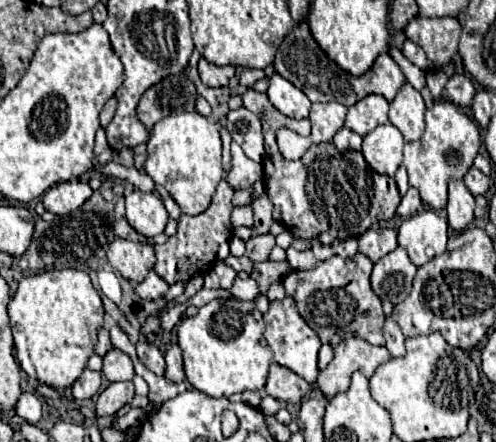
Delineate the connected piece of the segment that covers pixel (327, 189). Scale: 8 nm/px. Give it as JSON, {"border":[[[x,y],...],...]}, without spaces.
{"border":[[[248,88],[248,94],[242,96],[244,106],[260,116],[264,132],[264,188],[268,198],[274,204],[274,220],[284,224],[296,238],[312,240],[320,232],[328,232],[338,240],[358,236],[362,222],[360,214],[360,188],[368,186],[366,180],[372,180],[372,172],[362,156],[362,152],[344,154],[334,148],[334,144],[312,144],[300,160],[284,160],[276,146],[276,130],[288,124],[288,118],[280,114],[268,100],[266,94],[254,92]]]}

